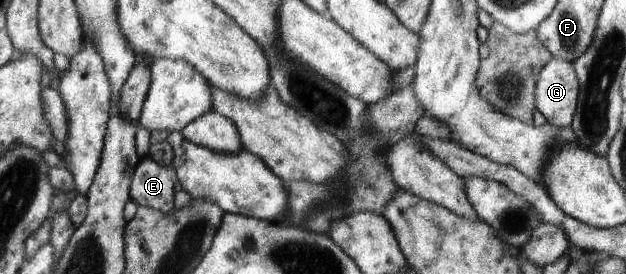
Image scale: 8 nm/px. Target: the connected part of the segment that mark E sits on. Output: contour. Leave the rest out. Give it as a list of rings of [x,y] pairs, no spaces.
[[[143,155],[132,174],[129,197],[138,206],[169,214],[174,209],[174,183],[177,180],[172,165],[160,165]]]

